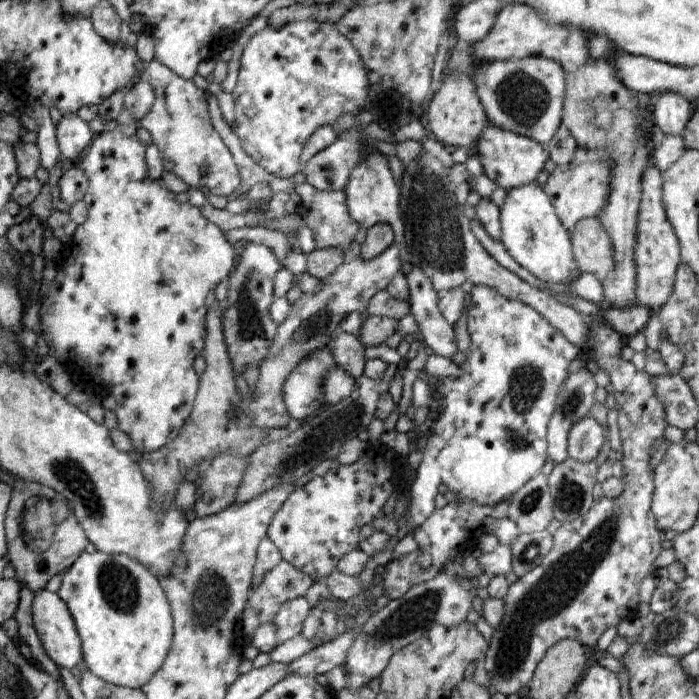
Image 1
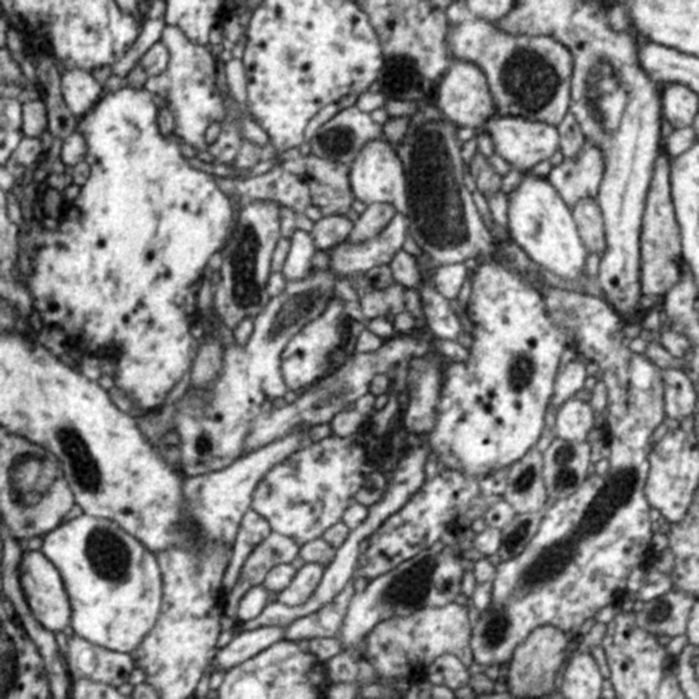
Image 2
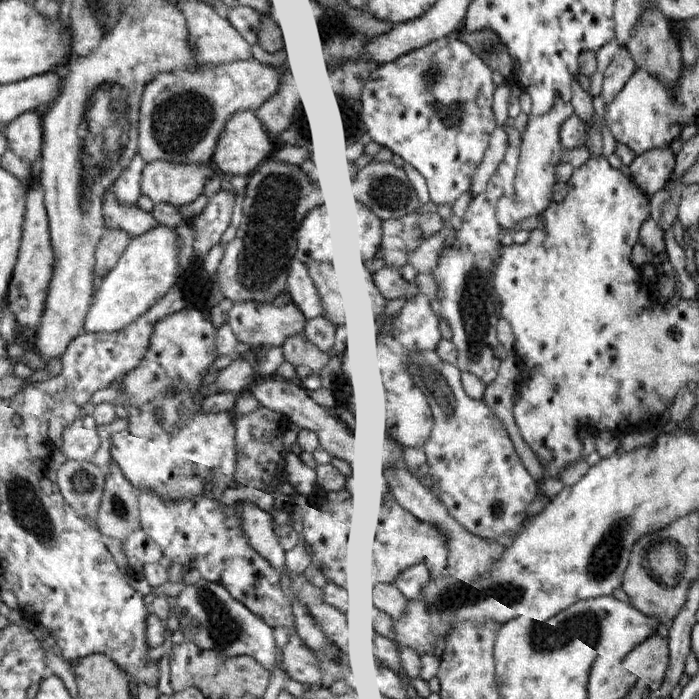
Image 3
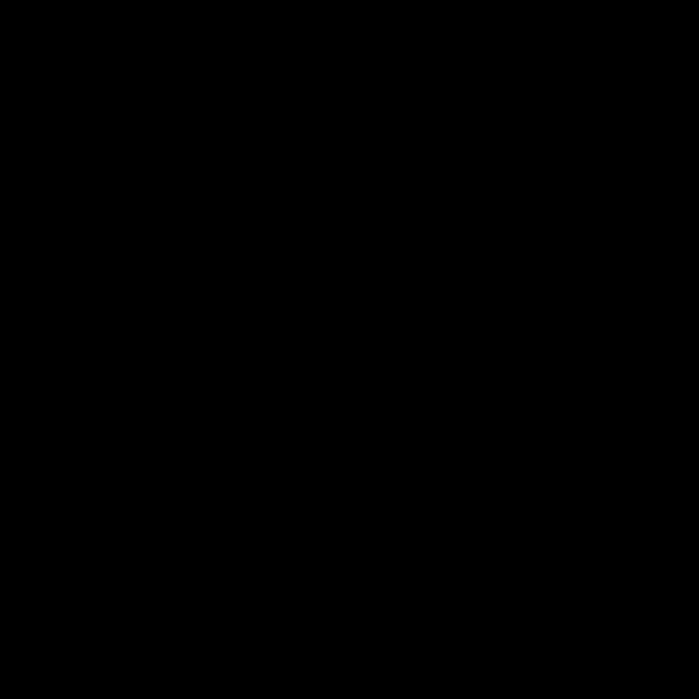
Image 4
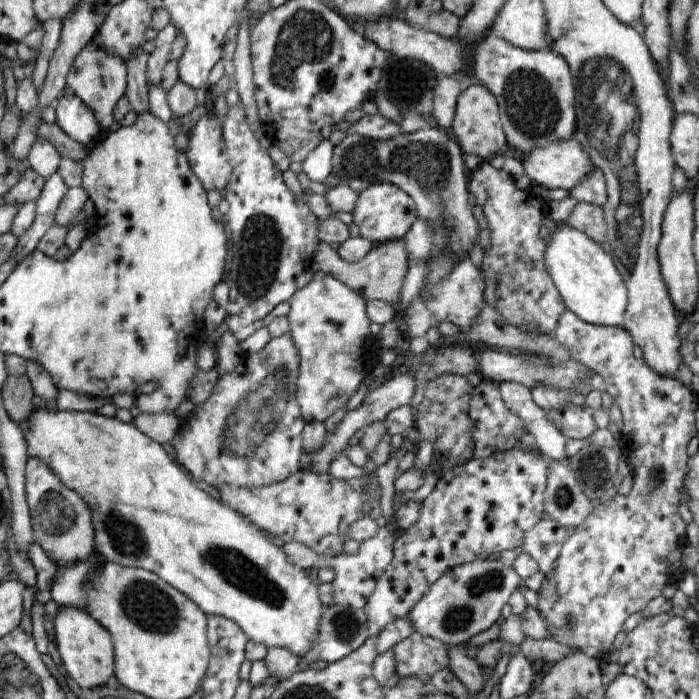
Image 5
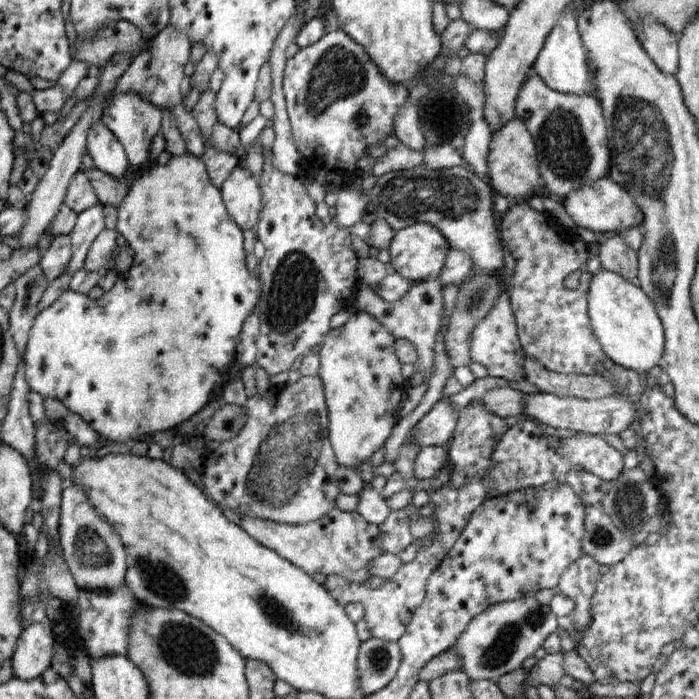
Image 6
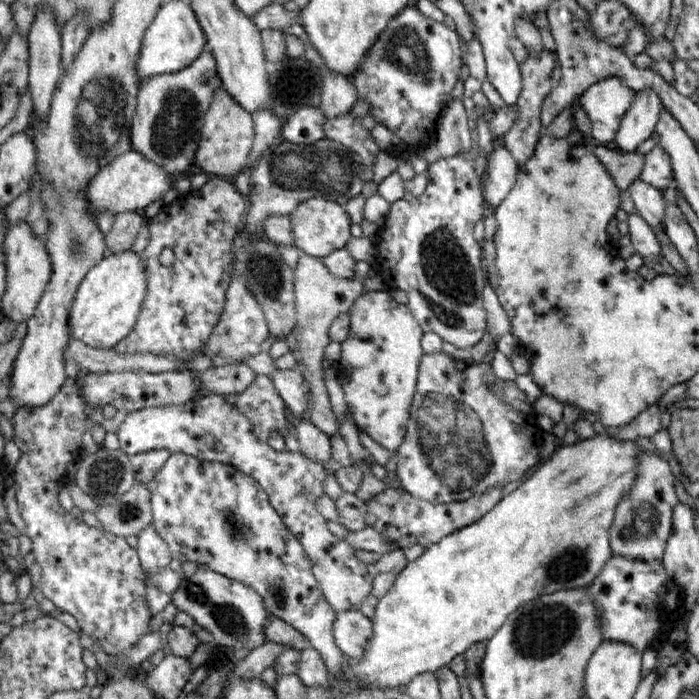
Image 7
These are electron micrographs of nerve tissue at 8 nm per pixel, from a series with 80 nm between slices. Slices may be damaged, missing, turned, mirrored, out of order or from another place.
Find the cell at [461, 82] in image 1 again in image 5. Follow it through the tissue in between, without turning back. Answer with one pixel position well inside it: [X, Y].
[477, 125]

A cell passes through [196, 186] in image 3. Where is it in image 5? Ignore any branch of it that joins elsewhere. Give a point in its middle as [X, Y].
[562, 165]

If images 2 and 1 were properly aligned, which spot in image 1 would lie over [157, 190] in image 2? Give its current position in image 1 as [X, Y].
[157, 227]

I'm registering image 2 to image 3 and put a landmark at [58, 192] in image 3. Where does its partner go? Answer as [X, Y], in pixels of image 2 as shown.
[647, 163]

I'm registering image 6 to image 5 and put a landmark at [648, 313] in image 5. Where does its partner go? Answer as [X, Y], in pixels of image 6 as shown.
[678, 352]

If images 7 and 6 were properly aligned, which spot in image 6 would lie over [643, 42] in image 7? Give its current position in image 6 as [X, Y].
[102, 63]

